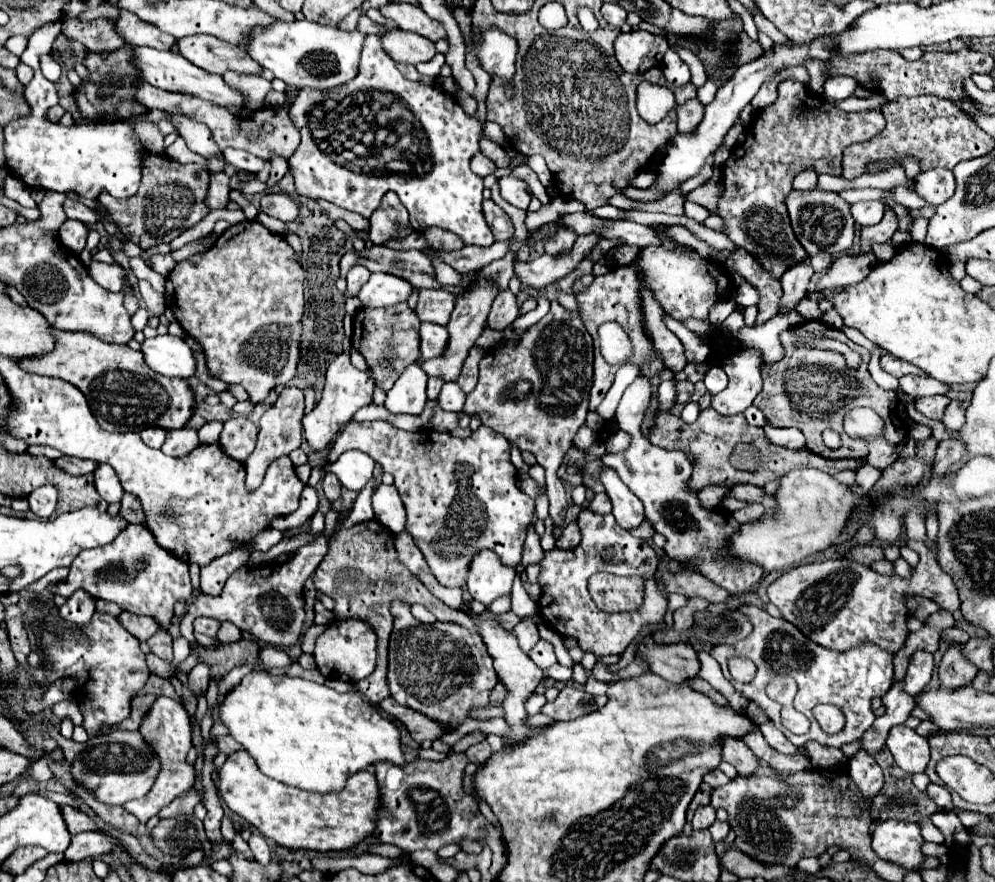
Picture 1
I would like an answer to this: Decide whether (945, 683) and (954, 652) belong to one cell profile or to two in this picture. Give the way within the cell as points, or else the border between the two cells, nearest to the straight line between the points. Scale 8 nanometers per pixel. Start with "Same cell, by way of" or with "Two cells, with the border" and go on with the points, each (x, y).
Same cell, by way of (943, 674)

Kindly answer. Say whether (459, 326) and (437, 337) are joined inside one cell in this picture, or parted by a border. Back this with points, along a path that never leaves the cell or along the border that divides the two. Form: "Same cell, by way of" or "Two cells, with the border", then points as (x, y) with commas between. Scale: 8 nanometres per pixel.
Two cells, with the border (421, 360), (439, 358), (443, 354), (445, 354), (445, 350), (447, 349), (447, 346), (449, 346), (449, 331), (446, 326)

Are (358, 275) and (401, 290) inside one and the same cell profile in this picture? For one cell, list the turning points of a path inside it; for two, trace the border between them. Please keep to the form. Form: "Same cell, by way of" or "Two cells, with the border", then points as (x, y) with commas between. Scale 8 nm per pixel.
Two cells, with the border (357, 297), (359, 295), (360, 289), (366, 284), (366, 281), (368, 281), (368, 279), (370, 278), (371, 273)

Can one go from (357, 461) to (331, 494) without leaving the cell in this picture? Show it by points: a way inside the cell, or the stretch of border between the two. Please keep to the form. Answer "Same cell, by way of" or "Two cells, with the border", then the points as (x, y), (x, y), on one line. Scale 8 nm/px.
Two cells, with the border (323, 474), (328, 473), (328, 471), (334, 473), (334, 475), (336, 475), (336, 477), (338, 477), (338, 479), (340, 480), (342, 486)

